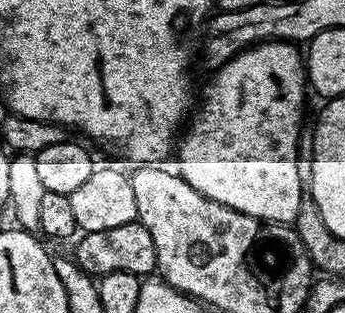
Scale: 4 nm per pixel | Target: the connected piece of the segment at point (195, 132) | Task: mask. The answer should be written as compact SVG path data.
M259 42L254 46L247 47L245 50L238 52L233 59L226 61L221 68L219 68L215 74L212 76L213 84L205 91L205 100L201 103L201 119L197 119L189 127L189 132L185 136L182 134L179 139L179 146L176 148L177 151L177 167L176 170L179 172L181 178L187 181L187 185L191 185L191 189L195 189L203 197L207 197L211 201L217 201L219 205L225 205L231 209L235 209L239 213L243 213L247 217L258 220L263 223L268 223L270 225L274 223L283 223L286 225L292 224L297 214L300 212L300 195L301 189L299 185L298 178L298 166L296 165L296 155L297 155L297 139L300 137L301 130L303 128L303 122L301 122L301 110L305 107L305 91L307 92L307 72L305 70L305 61L302 52L297 52L298 49L292 42Z

